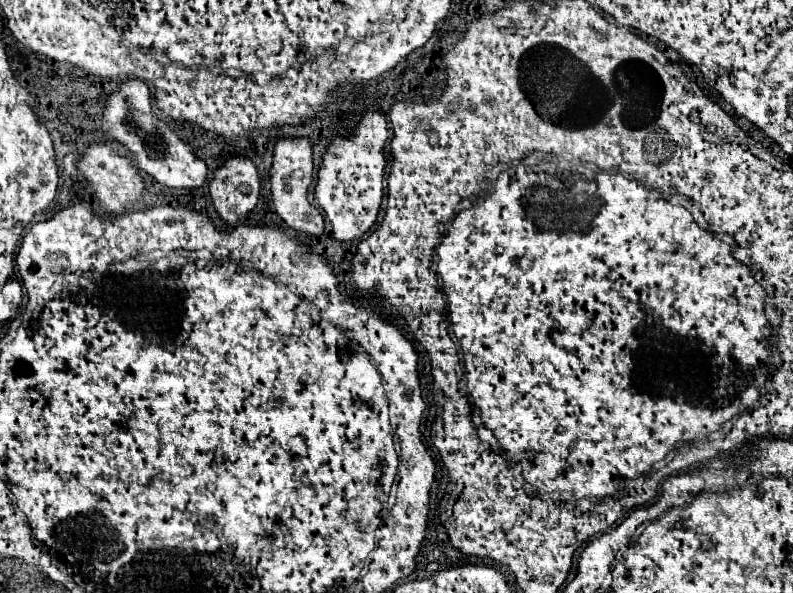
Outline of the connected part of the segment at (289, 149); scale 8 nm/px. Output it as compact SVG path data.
M278 138L274 146L274 162L270 170L270 182L272 182L272 202L276 206L278 216L294 230L302 230L306 234L318 236L324 230L324 218L316 210L316 206L308 200L308 186L314 176L314 164L312 158L312 144L310 138Z

